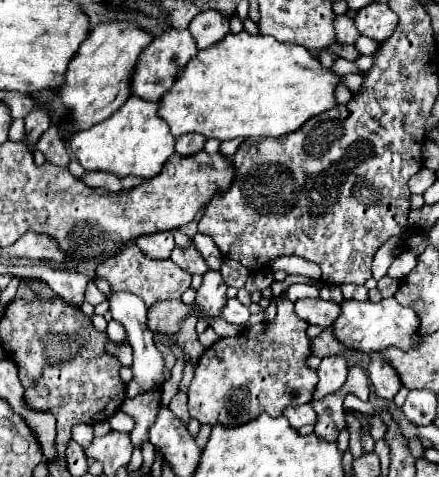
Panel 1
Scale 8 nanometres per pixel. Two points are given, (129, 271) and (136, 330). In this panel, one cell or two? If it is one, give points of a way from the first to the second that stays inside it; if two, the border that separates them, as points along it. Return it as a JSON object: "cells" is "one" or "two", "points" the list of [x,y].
{"cells":"two","points":[[112,289],[116,291],[127,291],[136,294],[139,298],[141,298],[143,302],[145,302],[145,304],[148,307]]}

